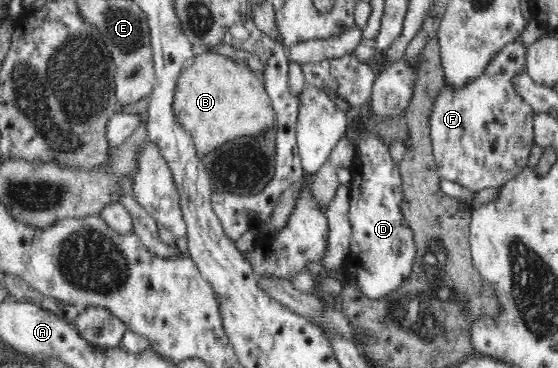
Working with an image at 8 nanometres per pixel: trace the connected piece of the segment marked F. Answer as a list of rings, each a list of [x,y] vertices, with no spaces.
[[[509,42],[487,64],[485,71],[467,83],[461,91],[452,91],[452,87],[443,85],[443,91],[434,101],[430,113],[430,138],[432,152],[440,179],[458,183],[477,193],[485,187],[506,187],[521,176],[523,169],[527,168],[527,159],[531,147],[535,145],[534,108],[530,106],[519,93],[515,92],[514,79],[523,72],[525,67],[525,44]]]

